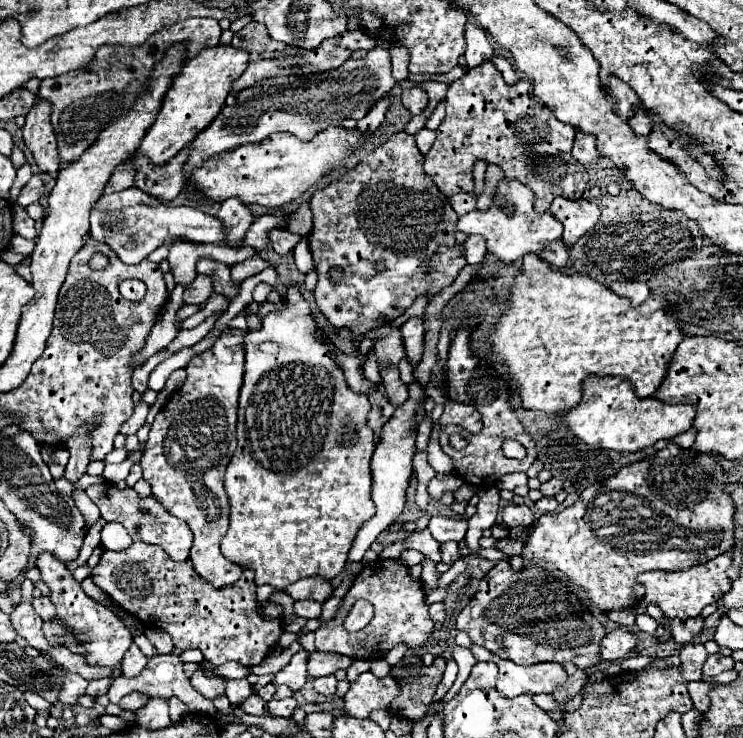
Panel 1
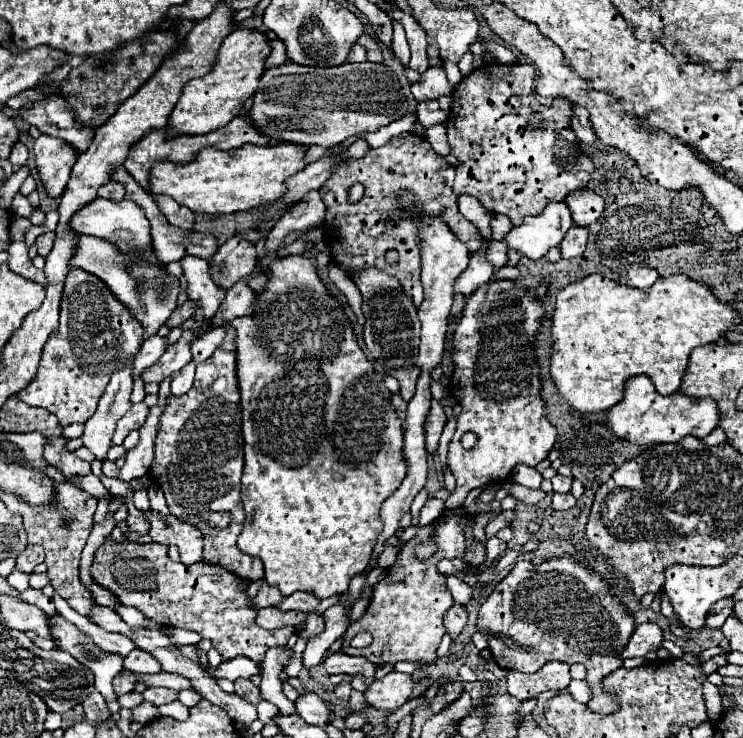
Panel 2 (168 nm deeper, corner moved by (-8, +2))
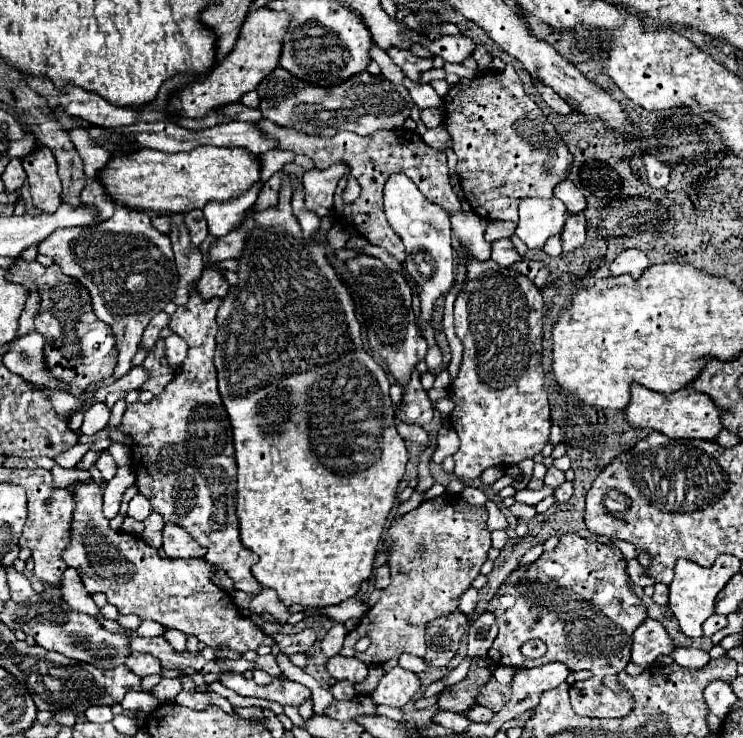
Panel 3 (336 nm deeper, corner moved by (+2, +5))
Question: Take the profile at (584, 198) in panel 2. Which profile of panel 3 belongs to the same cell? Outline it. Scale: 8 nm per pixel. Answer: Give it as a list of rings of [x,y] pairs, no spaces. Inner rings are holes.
[[[569,179],[557,183],[557,187],[555,187],[555,197],[561,199],[561,201],[567,205],[567,211],[573,213],[573,215],[585,211],[585,207],[587,207],[587,201],[585,201],[583,193],[581,193]]]

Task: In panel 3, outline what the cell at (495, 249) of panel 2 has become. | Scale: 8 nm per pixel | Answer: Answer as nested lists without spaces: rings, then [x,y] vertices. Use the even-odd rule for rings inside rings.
[[[499,239],[493,241],[493,251],[491,251],[491,259],[495,259],[501,267],[511,267],[517,261],[523,261],[523,257],[517,253],[517,249],[513,247],[511,239]]]

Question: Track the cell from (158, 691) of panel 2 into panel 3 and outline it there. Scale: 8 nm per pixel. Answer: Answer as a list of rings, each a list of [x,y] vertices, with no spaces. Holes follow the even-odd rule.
[[[161,679],[161,683],[151,691],[161,703],[169,703],[175,699],[175,695],[183,691],[183,683],[179,679]]]

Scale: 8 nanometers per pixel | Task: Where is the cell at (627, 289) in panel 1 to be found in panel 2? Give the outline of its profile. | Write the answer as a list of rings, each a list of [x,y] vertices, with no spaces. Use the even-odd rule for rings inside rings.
[[[627,268],[621,272],[621,282],[639,290],[649,290],[659,274],[653,268]]]

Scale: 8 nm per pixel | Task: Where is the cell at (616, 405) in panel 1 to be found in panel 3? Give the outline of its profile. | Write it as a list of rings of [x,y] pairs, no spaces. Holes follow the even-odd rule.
[[[633,383],[631,385],[631,403],[625,409],[627,421],[633,421],[633,425],[641,429],[653,429],[661,431],[663,435],[671,439],[705,439],[715,441],[719,431],[725,429],[721,423],[721,415],[725,413],[721,407],[713,403],[713,399],[705,393],[699,393],[691,387],[685,387],[675,393],[657,393],[643,385]]]

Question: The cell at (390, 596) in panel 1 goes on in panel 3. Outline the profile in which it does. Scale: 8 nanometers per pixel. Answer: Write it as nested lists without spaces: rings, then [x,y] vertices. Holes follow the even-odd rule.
[[[443,493],[435,499],[423,501],[415,511],[405,513],[403,517],[391,521],[383,545],[391,545],[387,565],[391,569],[391,583],[381,591],[377,605],[363,615],[359,627],[345,637],[345,645],[341,655],[357,657],[367,665],[381,665],[393,657],[403,653],[423,657],[425,655],[425,623],[459,611],[459,597],[471,587],[473,579],[479,575],[481,565],[487,561],[487,553],[491,549],[491,533],[487,531],[487,509],[469,505],[457,493]],[[361,637],[369,637],[371,645],[367,651],[355,651],[355,643]]]

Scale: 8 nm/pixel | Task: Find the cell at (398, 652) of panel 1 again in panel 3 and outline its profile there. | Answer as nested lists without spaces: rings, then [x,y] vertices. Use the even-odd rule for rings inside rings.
[[[395,667],[383,675],[383,679],[379,681],[371,697],[377,705],[403,707],[419,693],[419,687],[421,687],[421,681],[415,673],[403,667]]]

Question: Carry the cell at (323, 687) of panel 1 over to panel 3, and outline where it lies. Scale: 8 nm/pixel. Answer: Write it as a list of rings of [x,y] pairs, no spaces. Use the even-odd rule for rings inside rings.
[[[337,681],[333,687],[331,687],[331,693],[335,699],[349,699],[355,695],[355,687],[351,681]]]

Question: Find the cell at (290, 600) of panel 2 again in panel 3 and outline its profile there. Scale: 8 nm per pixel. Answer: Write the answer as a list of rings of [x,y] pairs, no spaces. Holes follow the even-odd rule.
[[[263,589],[259,595],[255,595],[251,599],[251,603],[249,603],[249,609],[251,609],[251,613],[263,613],[263,611],[267,611],[273,617],[277,617],[281,623],[285,623],[287,617],[289,617],[287,607],[281,605],[281,601],[279,601],[277,593],[273,593],[273,589]]]

